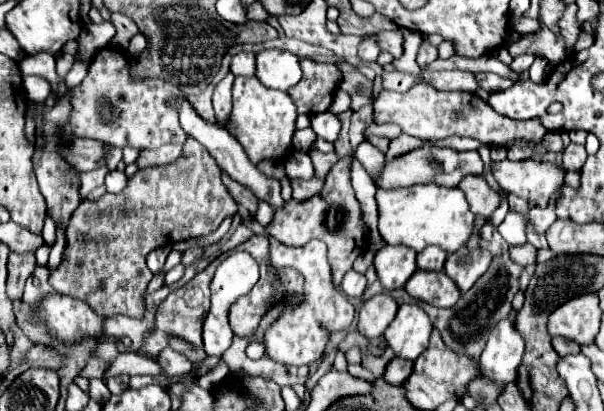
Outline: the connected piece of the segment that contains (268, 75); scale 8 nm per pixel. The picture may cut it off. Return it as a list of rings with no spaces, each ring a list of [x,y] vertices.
[[[263,50],[257,54],[255,76],[263,86],[285,92],[301,80],[299,58],[283,50]]]

